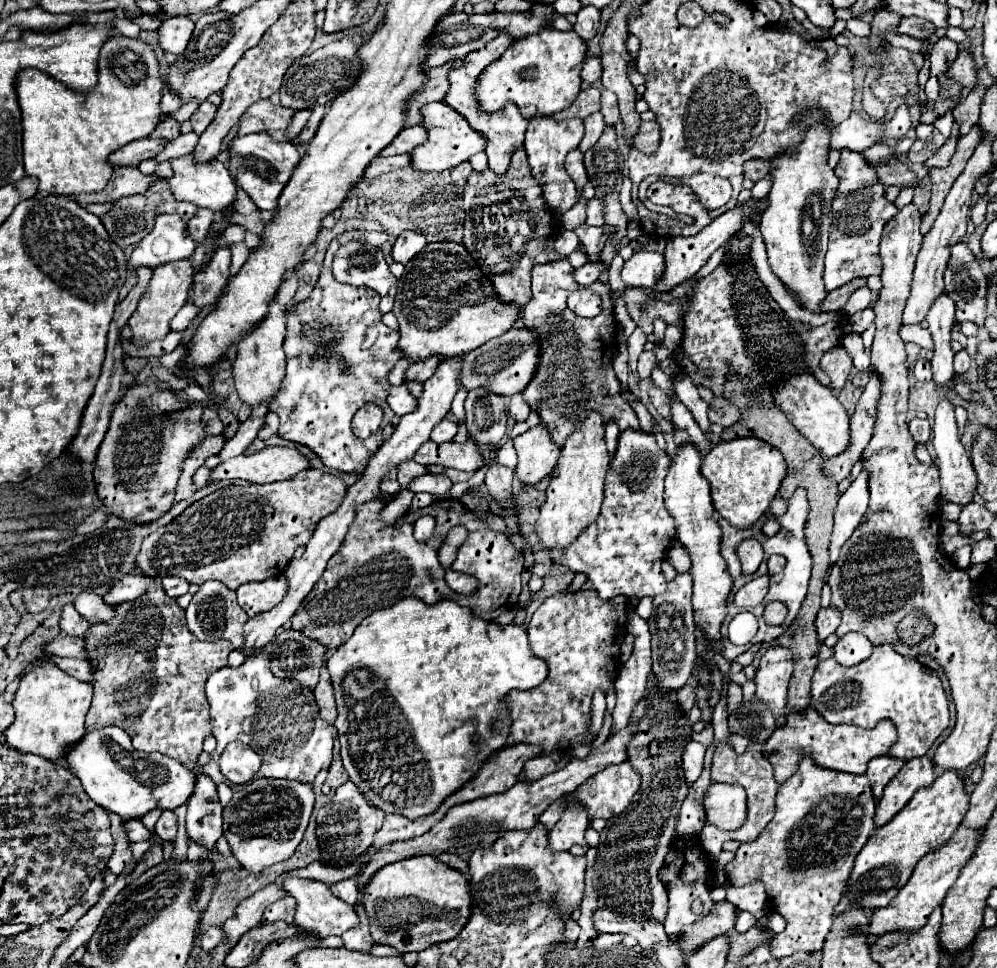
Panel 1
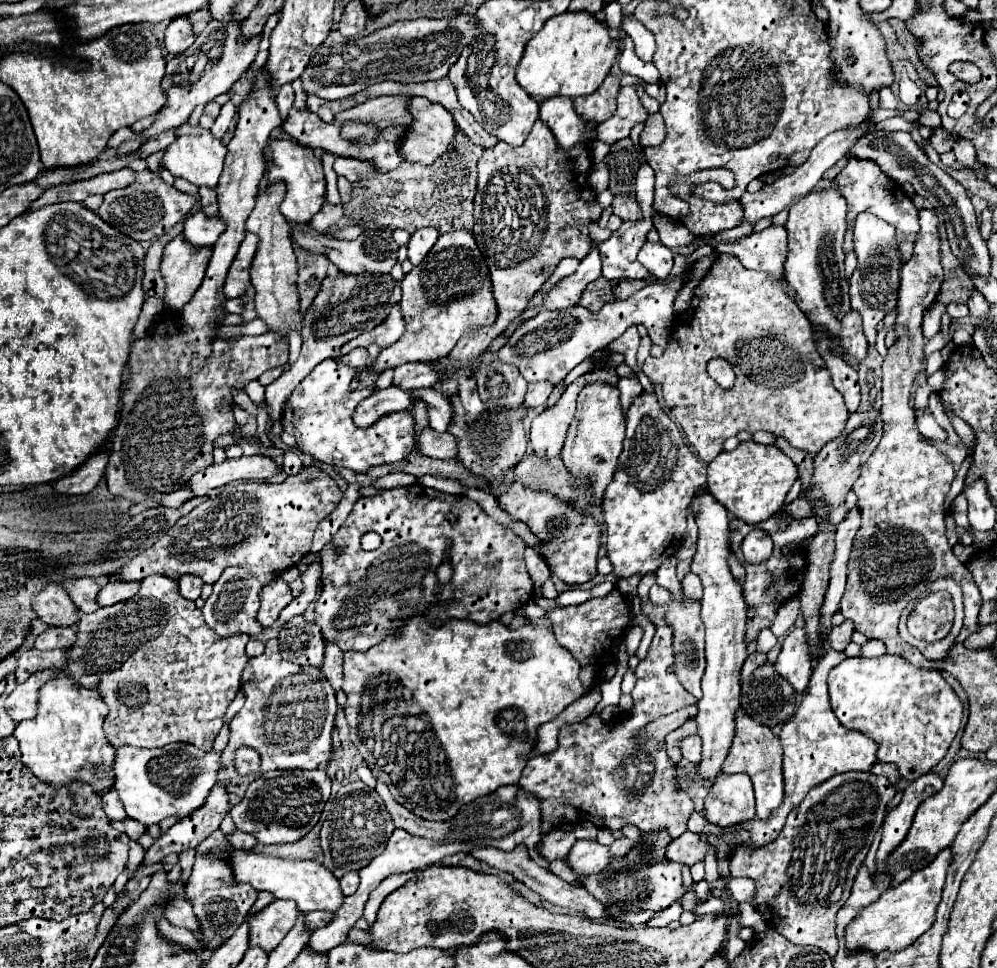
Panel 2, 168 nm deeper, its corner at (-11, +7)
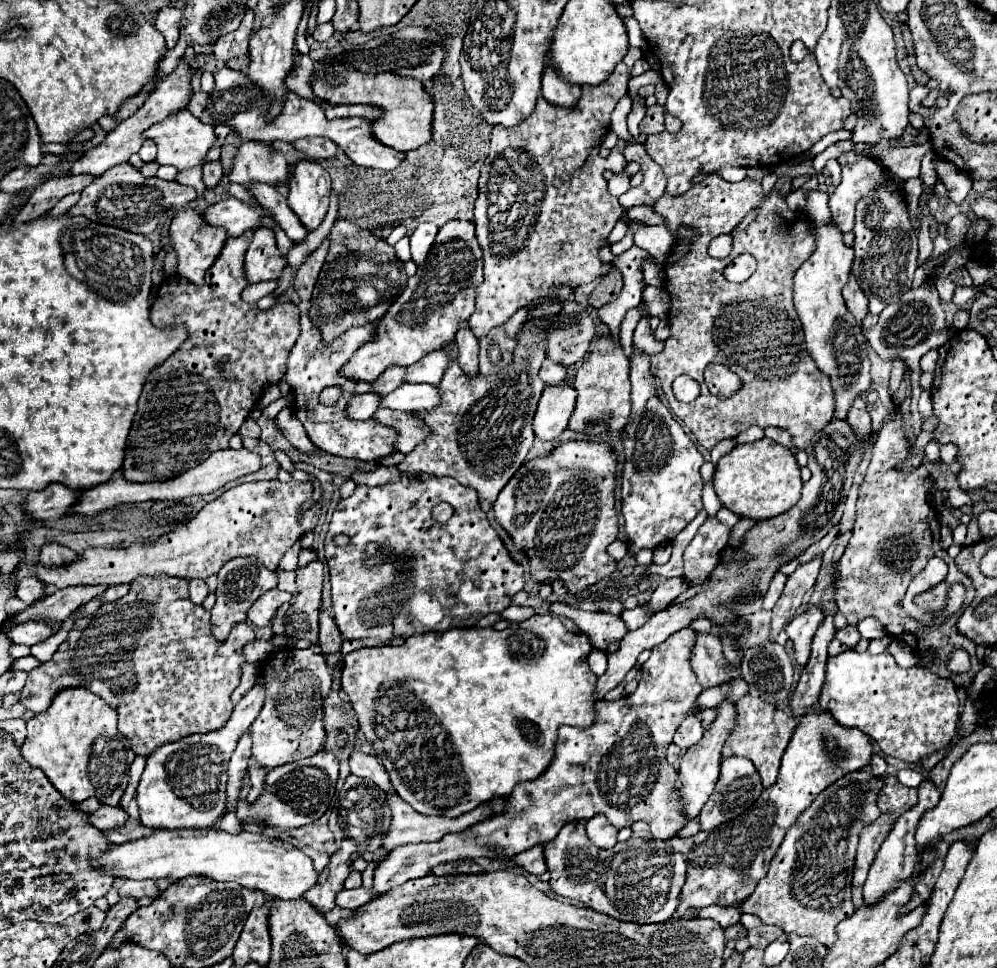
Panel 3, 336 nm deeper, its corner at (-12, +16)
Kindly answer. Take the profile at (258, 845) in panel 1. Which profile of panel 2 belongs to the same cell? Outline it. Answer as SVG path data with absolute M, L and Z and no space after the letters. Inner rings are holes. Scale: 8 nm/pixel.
M268 771L254 779L238 805L230 809L236 827L256 837L264 845L286 845L302 839L318 823L324 803L330 797L330 777L326 771Z

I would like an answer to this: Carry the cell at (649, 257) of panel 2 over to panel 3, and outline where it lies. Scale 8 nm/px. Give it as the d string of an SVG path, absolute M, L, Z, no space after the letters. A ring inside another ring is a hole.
M643 226L633 232L633 240L639 248L645 248L659 264L663 264L671 252L673 236L665 226Z

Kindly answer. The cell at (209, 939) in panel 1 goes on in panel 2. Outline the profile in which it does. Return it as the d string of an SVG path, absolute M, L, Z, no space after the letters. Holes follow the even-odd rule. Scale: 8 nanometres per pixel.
M184 899L184 901L172 901L174 905L166 907L166 919L176 925L176 927L186 927L190 929L194 935L198 933L200 935L200 923L196 921L194 917L194 911L192 911L192 905Z

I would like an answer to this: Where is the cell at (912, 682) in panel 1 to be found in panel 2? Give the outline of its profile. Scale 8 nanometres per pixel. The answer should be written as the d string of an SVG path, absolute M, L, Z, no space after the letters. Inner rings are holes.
M848 657L830 671L828 689L840 723L878 741L878 759L898 765L906 781L928 773L946 755L962 723L962 701L940 671L918 669L904 657Z

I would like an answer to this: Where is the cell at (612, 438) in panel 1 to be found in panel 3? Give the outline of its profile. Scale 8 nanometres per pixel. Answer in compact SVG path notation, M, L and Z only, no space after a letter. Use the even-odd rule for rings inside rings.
M649 314L641 316L637 330L635 330L635 336L633 336L633 346L647 352L647 354L659 354L661 352L663 342L653 336L653 330L649 326Z

